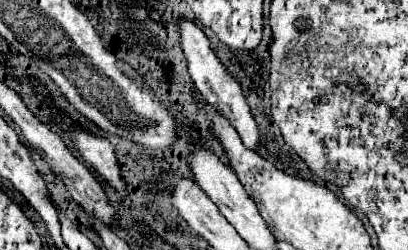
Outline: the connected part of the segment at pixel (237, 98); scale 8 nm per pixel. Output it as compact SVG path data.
M179 22L179 34L181 34L181 46L185 52L185 58L189 62L189 74L195 82L195 88L203 96L203 100L207 104L211 104L223 118L229 120L229 124L237 130L237 134L241 136L241 140L247 148L259 150L259 146L261 146L259 126L251 114L251 108L241 90L241 84L227 72L227 68L221 64L221 60L213 54L213 50L209 48L209 40L201 28L197 28L193 22Z

